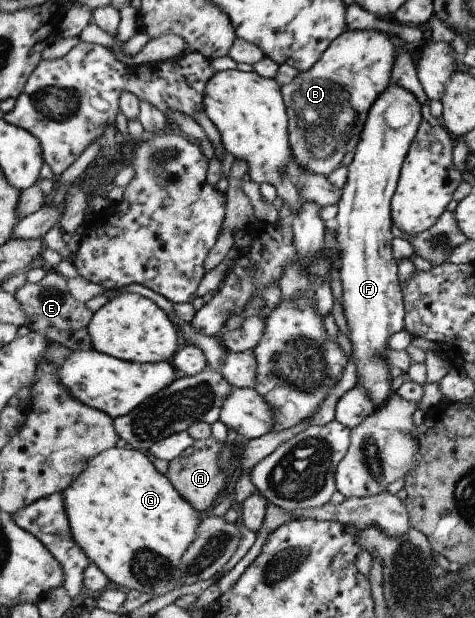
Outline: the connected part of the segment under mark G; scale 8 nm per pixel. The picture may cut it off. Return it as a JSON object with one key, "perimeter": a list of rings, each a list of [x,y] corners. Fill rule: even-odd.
{"perimeter":[[[127,445],[124,448],[115,447],[108,449],[100,453],[97,457],[94,457],[88,464],[88,468],[77,478],[77,481],[74,481],[63,493],[74,538],[92,561],[108,575],[110,581],[119,585],[121,589],[135,589],[135,591],[138,590],[143,593],[149,593],[152,597],[161,597],[161,595],[173,593],[175,588],[181,587],[181,584],[175,578],[171,577],[177,572],[182,557],[198,539],[200,525],[203,523],[206,513],[203,513],[201,510],[198,511],[198,509],[173,485],[170,477],[153,465],[153,459],[149,459],[147,454]]]}

